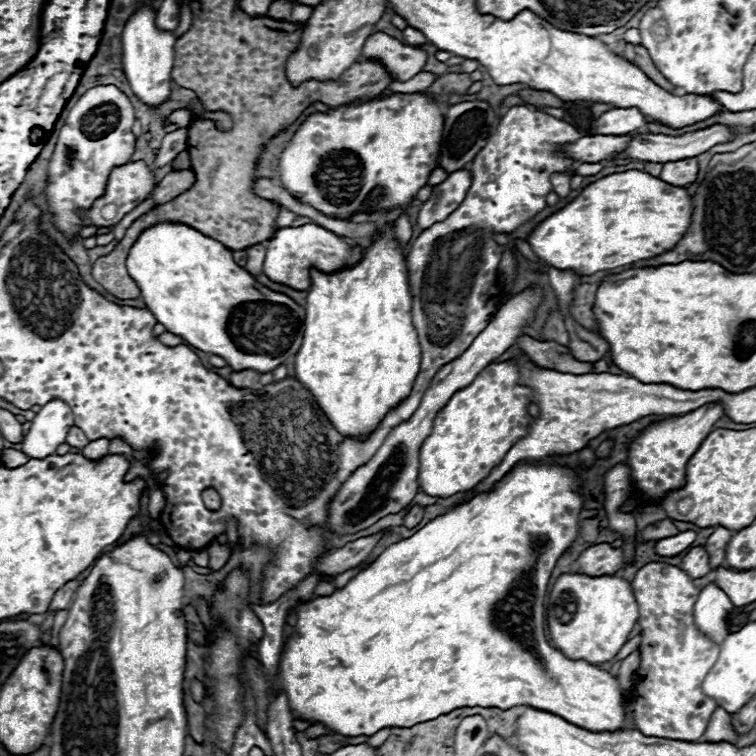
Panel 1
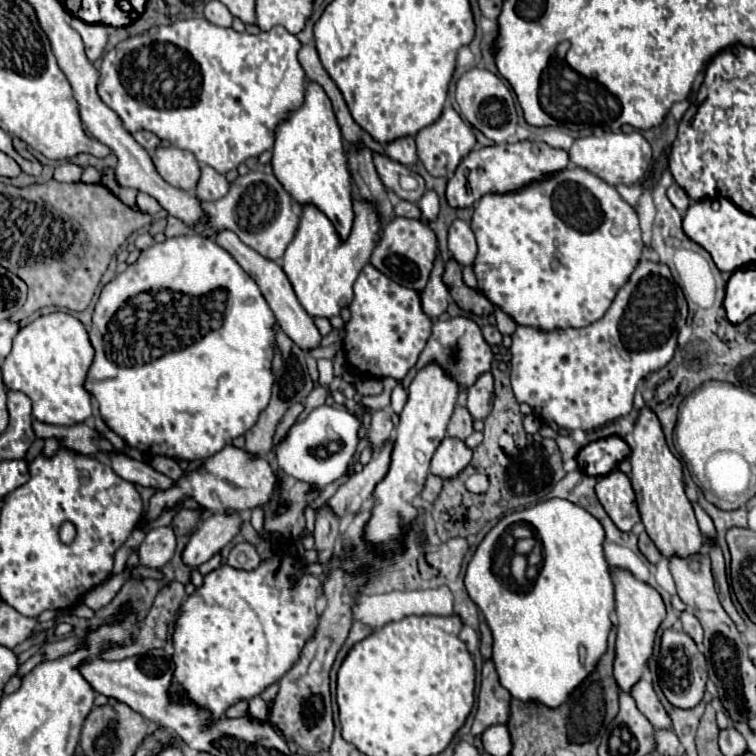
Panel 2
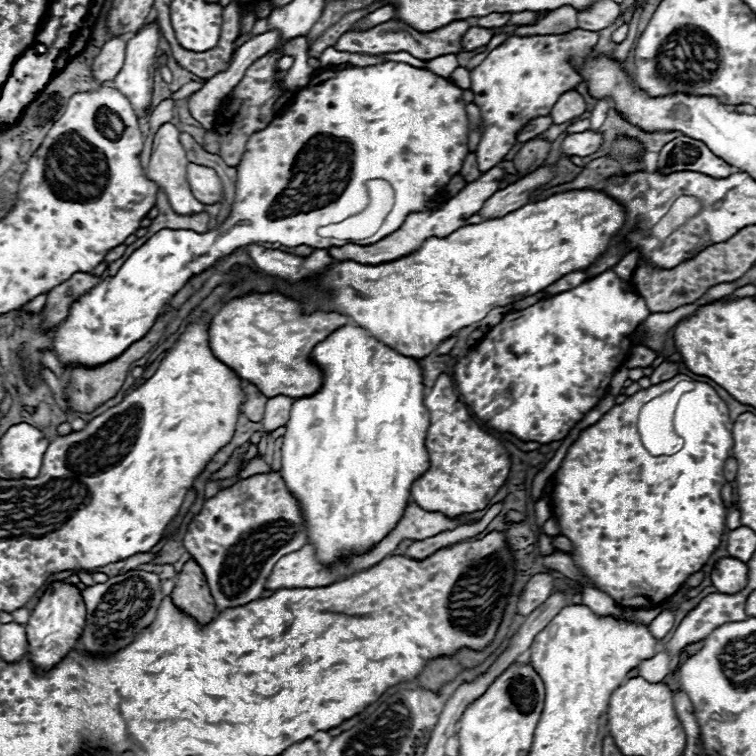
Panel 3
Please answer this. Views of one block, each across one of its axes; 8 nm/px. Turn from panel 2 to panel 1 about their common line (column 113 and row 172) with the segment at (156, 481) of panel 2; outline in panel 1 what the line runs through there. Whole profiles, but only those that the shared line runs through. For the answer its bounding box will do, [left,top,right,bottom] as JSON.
[418,172,470,228]

